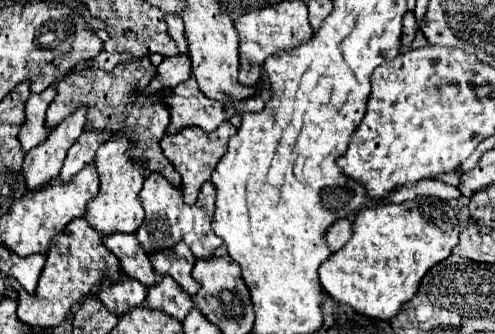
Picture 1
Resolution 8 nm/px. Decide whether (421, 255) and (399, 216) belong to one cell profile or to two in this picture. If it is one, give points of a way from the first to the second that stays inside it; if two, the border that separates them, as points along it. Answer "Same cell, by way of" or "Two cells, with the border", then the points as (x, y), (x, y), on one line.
Same cell, by way of (421, 249), (403, 243)

